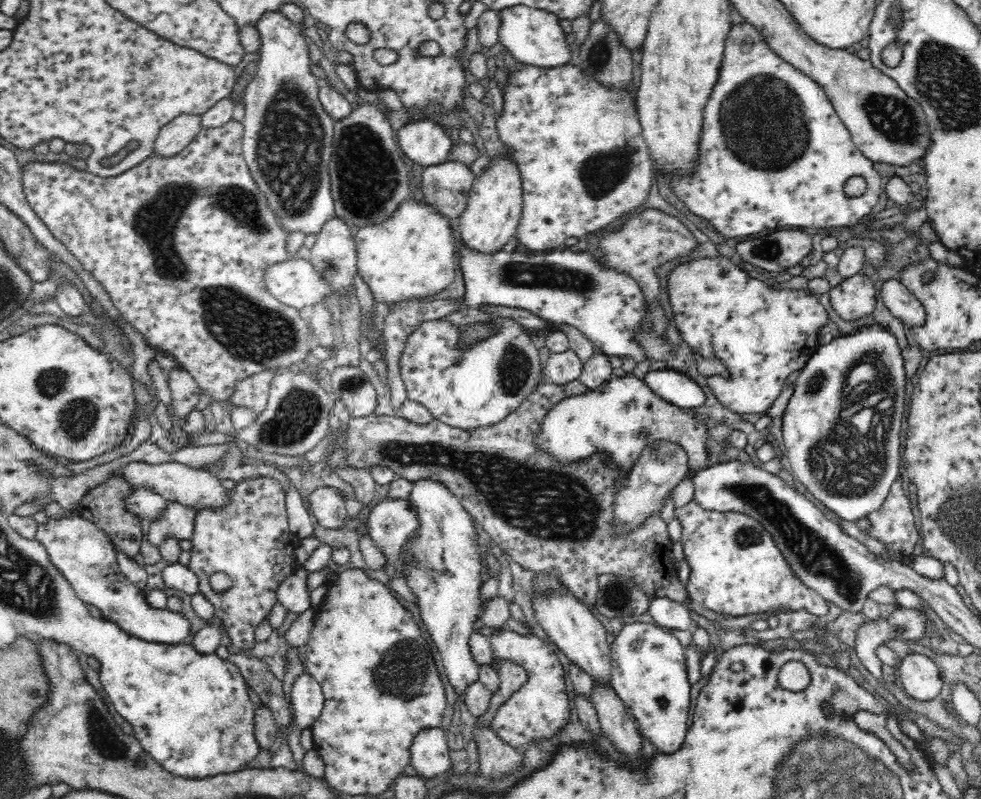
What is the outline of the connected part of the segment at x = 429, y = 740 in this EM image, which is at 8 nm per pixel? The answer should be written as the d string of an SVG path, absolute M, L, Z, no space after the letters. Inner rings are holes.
M422 728L413 738L410 749L411 765L416 775L422 779L433 779L445 774L452 768L446 731L434 728Z

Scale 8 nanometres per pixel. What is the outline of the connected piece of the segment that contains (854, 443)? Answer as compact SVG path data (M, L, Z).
M874 324L873 326L866 326L851 335L841 335L838 338L832 339L828 344L820 345L816 352L808 359L806 366L802 368L797 374L795 389L791 395L787 407L783 412L781 426L781 434L783 435L783 443L786 446L786 454L783 455L784 460L790 460L790 469L792 474L798 482L802 482L806 486L806 490L820 500L826 508L829 508L844 522L854 523L858 522L860 518L867 518L871 512L878 510L882 503L887 499L890 489L898 478L900 472L900 462L902 457L900 454L900 432L902 432L902 418L904 418L904 410L906 410L906 369L903 359L902 350L898 346L896 336L884 328Z

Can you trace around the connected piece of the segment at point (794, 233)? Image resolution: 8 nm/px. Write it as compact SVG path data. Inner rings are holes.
M800 228L780 232L774 231L770 236L740 242L736 245L736 251L738 251L738 254L744 261L756 267L764 268L764 270L779 273L781 270L790 268L790 266L800 264L801 260L810 255L812 250L813 240L810 238L810 234L806 234L806 232L801 231Z

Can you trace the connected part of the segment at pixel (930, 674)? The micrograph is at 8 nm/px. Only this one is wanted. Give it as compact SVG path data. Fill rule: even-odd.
M908 654L899 668L904 691L916 700L937 698L943 688L941 673L937 665L924 654Z

